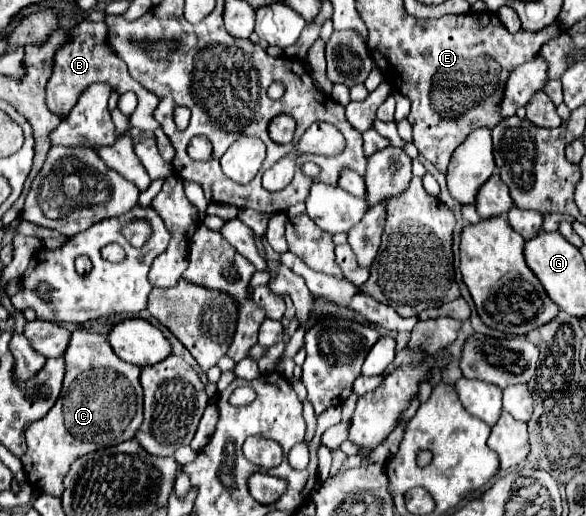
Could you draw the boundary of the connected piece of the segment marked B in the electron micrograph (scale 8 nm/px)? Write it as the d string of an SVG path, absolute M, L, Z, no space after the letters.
M82 21L72 29L72 41L56 53L54 73L46 83L46 107L56 115L66 117L72 111L72 107L78 103L80 93L98 81L112 81L112 91L120 95L126 91L134 91L138 95L138 105L129 119L131 127L141 131L154 131L160 127L154 118L158 97L128 75L126 63L108 45L108 25L104 21L100 23Z

